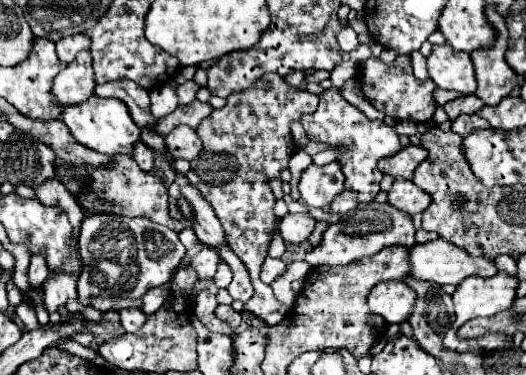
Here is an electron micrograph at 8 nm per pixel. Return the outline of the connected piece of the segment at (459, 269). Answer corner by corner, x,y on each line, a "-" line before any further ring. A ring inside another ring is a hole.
439,238
439,240
431,240
425,244
413,244
413,248
407,250
409,252
409,276
415,280
425,280
425,282
433,282
433,284
453,284
457,286
461,280
465,280
467,276
493,276
497,272
495,264
491,258
471,258
465,250
453,246
451,242

